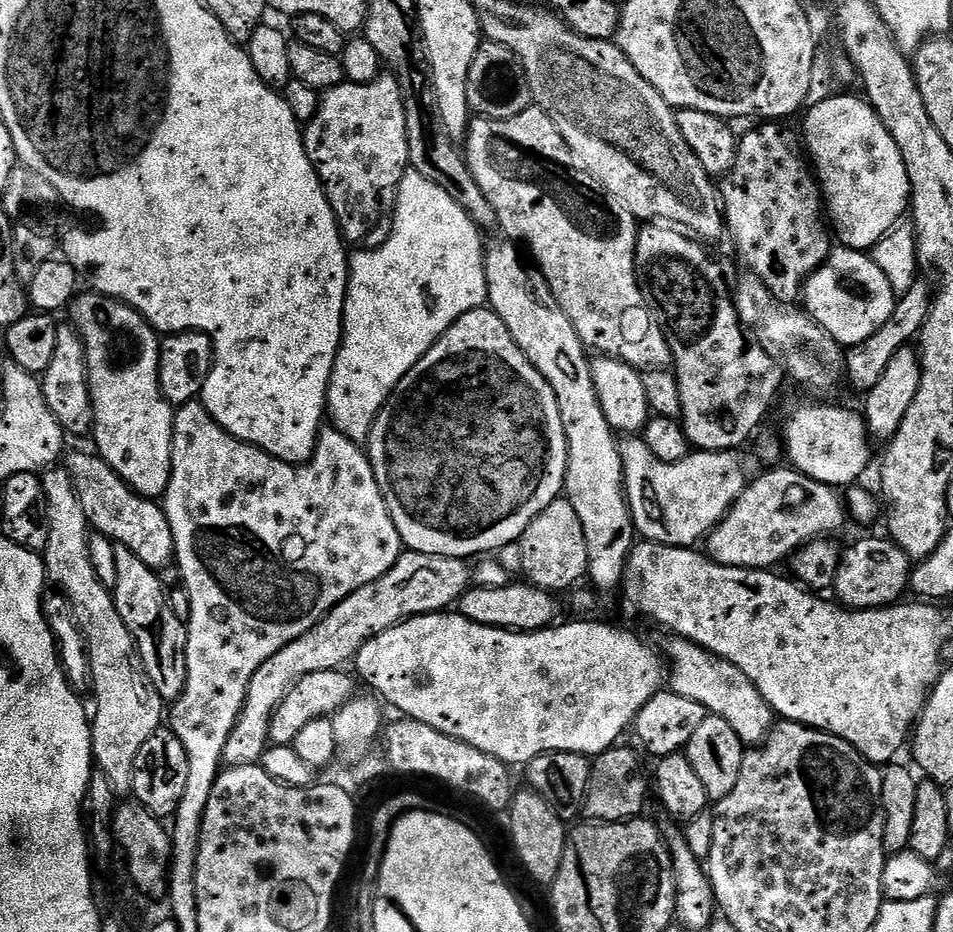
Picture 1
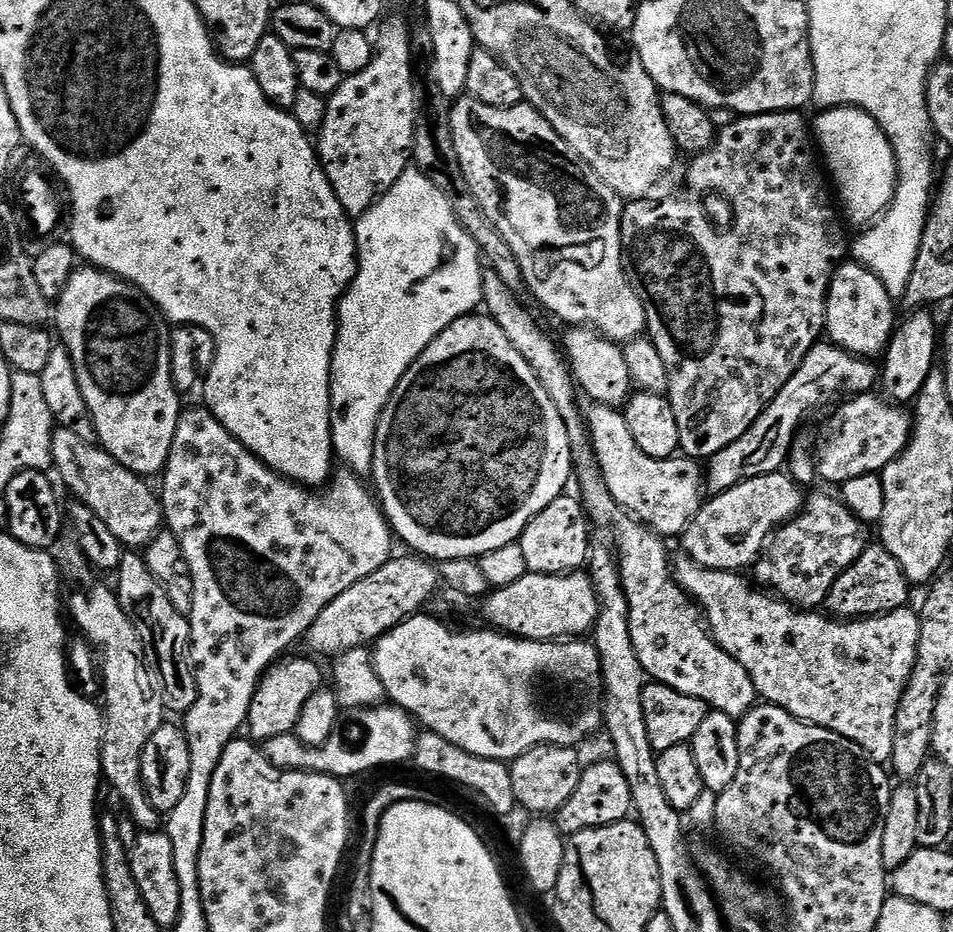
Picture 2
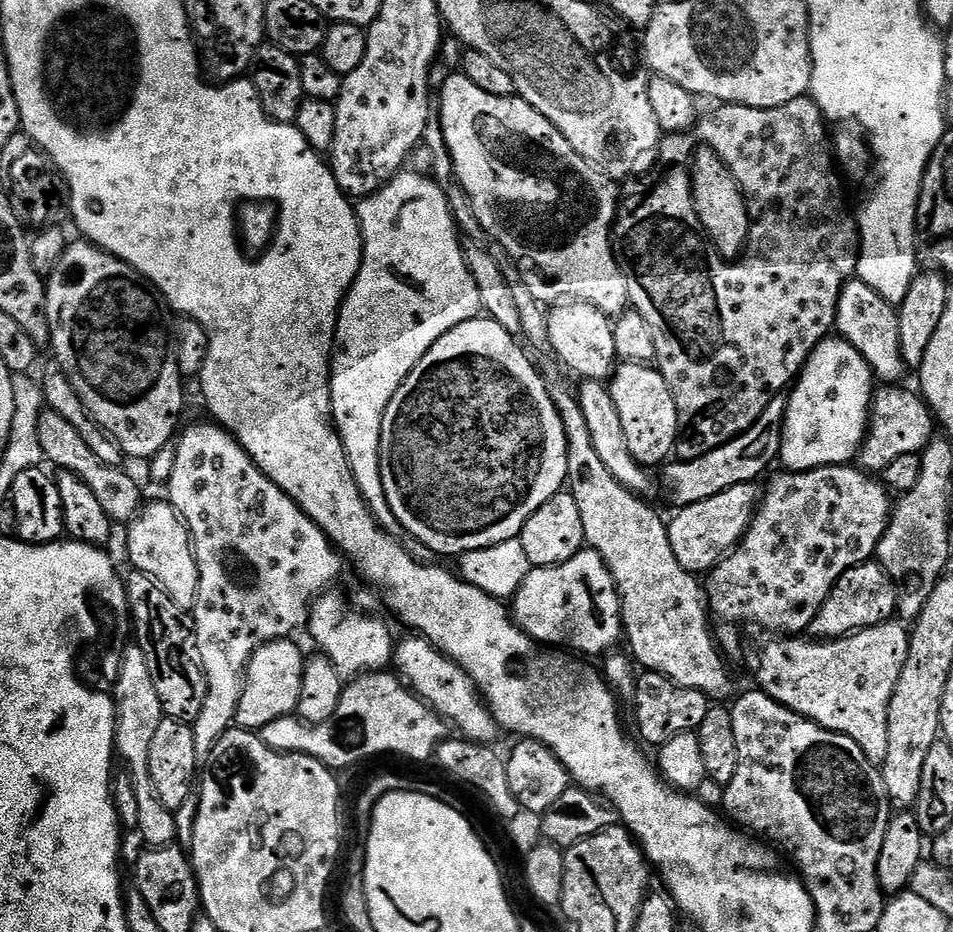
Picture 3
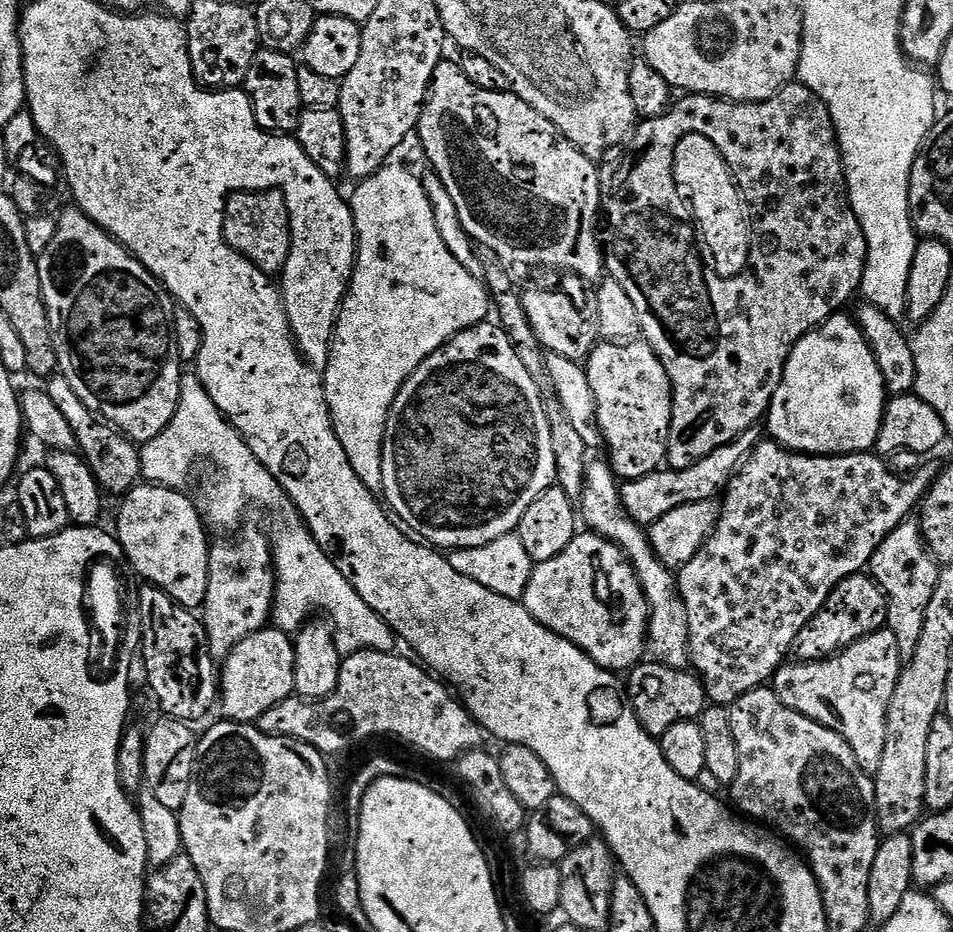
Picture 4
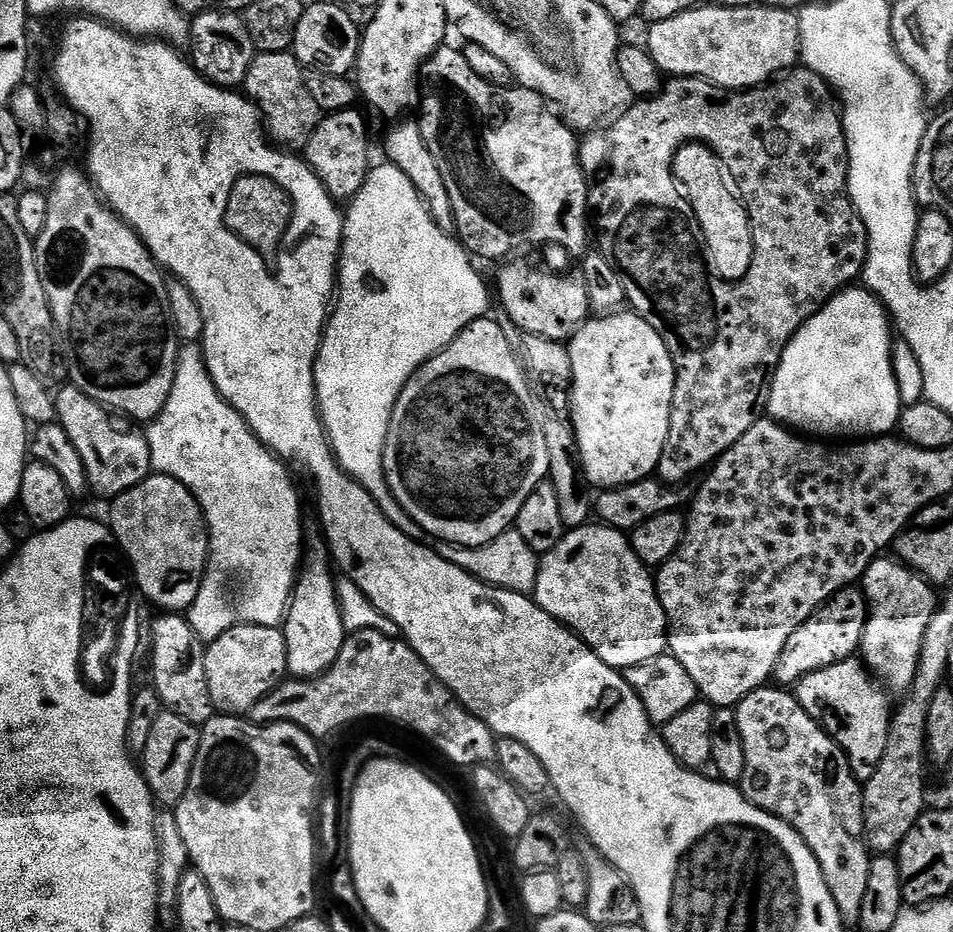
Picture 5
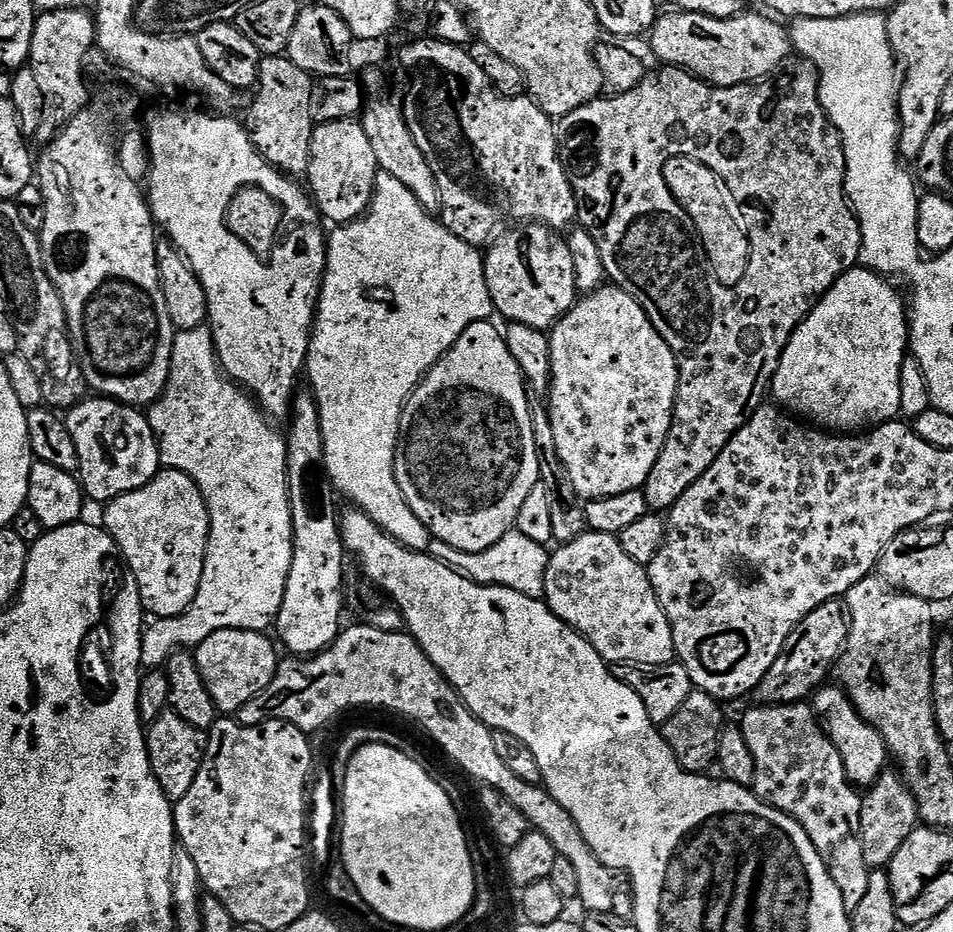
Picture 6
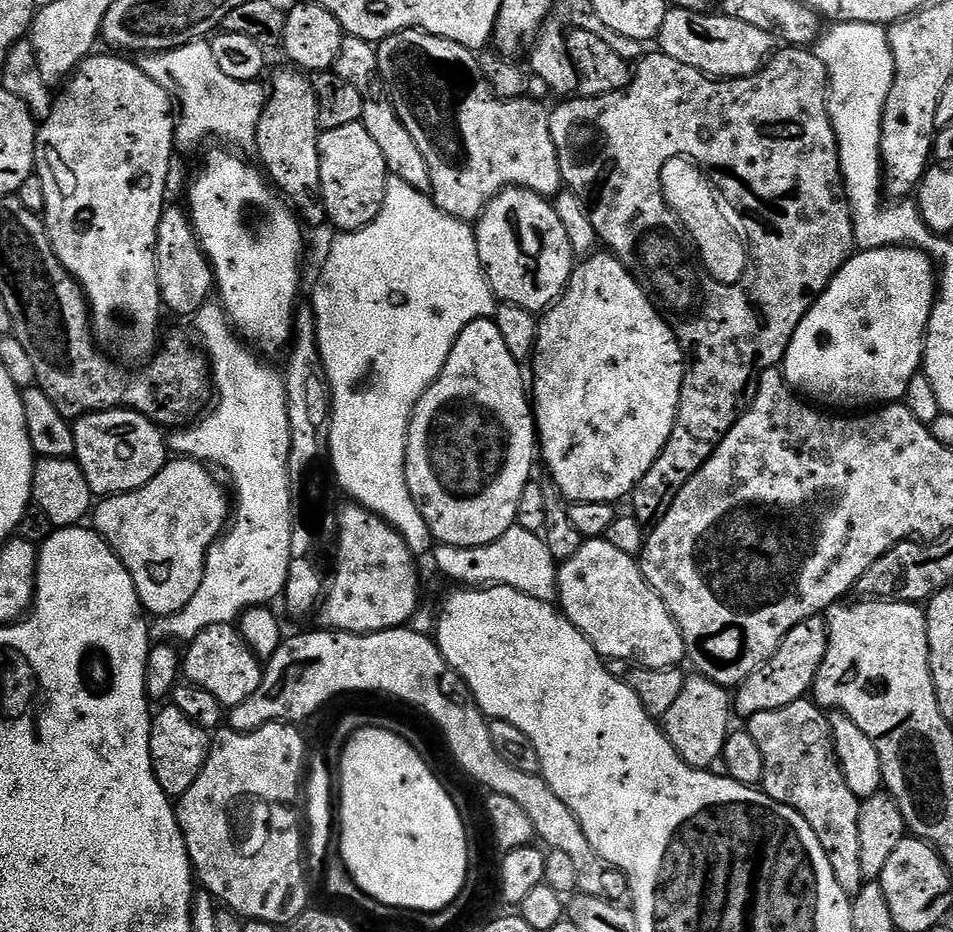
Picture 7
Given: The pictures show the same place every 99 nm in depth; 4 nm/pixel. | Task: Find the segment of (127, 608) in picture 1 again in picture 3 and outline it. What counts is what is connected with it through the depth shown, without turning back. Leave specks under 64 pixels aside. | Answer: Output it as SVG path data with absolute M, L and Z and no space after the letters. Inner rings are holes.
M129 571L124 589L128 595L130 620L134 625L134 640L140 645L142 654L146 654L146 666L150 666L150 678L154 682L154 690L158 690L158 698L162 702L162 710L169 720L177 720L183 724L195 724L202 710L202 702L206 702L206 678L200 669L200 659L196 649L196 637L192 627L192 617L183 612L164 593L164 589L144 572Z

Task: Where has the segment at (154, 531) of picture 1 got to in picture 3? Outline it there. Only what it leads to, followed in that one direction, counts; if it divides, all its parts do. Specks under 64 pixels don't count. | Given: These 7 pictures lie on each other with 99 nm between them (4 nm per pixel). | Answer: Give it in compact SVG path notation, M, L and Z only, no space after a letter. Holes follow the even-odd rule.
M44 410L38 418L38 439L41 442L41 448L44 451L43 459L49 464L53 464L53 469L61 472L74 474L90 486L94 492L94 498L98 498L102 510L106 510L108 517L117 525L124 526L136 519L142 507L140 500L140 488L136 485L136 480L130 473L124 472L123 467L115 468L103 462L94 455L94 450L82 442L82 434L66 422L56 412Z

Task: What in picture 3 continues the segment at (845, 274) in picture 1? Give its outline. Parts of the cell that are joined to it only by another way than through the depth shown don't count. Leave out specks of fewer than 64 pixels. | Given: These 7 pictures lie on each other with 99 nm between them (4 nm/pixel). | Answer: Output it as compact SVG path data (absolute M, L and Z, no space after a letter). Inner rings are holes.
M859 278L848 281L838 298L838 314L836 315L835 331L843 340L850 342L862 358L872 368L873 377L881 385L896 386L906 373L906 365L902 358L902 342L898 339L898 318L900 317L897 305L886 302L882 294L870 290L866 282Z

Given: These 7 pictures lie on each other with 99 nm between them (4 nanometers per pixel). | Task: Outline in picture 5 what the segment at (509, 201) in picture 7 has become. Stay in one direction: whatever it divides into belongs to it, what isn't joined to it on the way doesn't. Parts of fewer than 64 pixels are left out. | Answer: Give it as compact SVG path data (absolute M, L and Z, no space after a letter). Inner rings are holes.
M515 260L508 262L513 264L503 265L505 268L496 280L496 288L500 291L499 305L504 307L506 314L510 314L510 318L514 318L520 331L525 334L538 334L542 338L561 342L571 340L590 316L588 291L584 289L583 283L579 279L555 276L552 272L543 272L540 268L531 268Z

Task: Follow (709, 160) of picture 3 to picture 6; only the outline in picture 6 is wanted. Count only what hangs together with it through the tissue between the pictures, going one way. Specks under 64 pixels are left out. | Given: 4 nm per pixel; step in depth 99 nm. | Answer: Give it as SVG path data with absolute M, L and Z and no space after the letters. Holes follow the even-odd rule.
M672 156L664 167L666 186L674 194L676 203L690 214L692 227L698 237L699 247L708 255L707 267L717 282L732 288L745 277L750 263L751 246L741 224L739 208L732 201L726 182L710 166L694 157Z

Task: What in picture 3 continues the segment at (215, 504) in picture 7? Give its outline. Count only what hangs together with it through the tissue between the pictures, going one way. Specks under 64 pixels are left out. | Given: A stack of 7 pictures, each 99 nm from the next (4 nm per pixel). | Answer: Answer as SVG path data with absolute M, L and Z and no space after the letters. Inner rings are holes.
M164 498L154 501L153 504L145 503L136 519L127 525L126 531L131 567L154 578L164 589L164 593L172 599L174 606L178 606L183 612L191 613L192 607L196 605L200 575L196 557L192 555L192 537L188 535L188 527L172 505Z

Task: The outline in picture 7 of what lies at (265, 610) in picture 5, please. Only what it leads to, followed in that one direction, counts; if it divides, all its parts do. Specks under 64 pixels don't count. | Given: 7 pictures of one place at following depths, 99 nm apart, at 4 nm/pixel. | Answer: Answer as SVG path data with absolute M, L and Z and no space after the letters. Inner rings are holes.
M219 303L203 304L196 311L194 323L196 332L200 335L202 351L208 357L208 363L212 365L212 383L216 395L214 407L191 426L173 431L167 437L166 443L177 457L199 460L205 466L217 464L222 471L228 472L229 478L232 479L234 511L231 513L226 531L208 550L208 561L202 574L202 586L198 586L198 594L194 594L194 598L190 598L190 602L186 602L186 606L172 616L161 616L151 621L150 636L156 642L190 642L210 626L239 621L248 608L262 608L271 605L271 600L279 601L284 594L290 566L290 414L286 414L286 386L283 375L279 371L275 372L266 361L259 360L264 358L257 355L237 335L231 320Z

